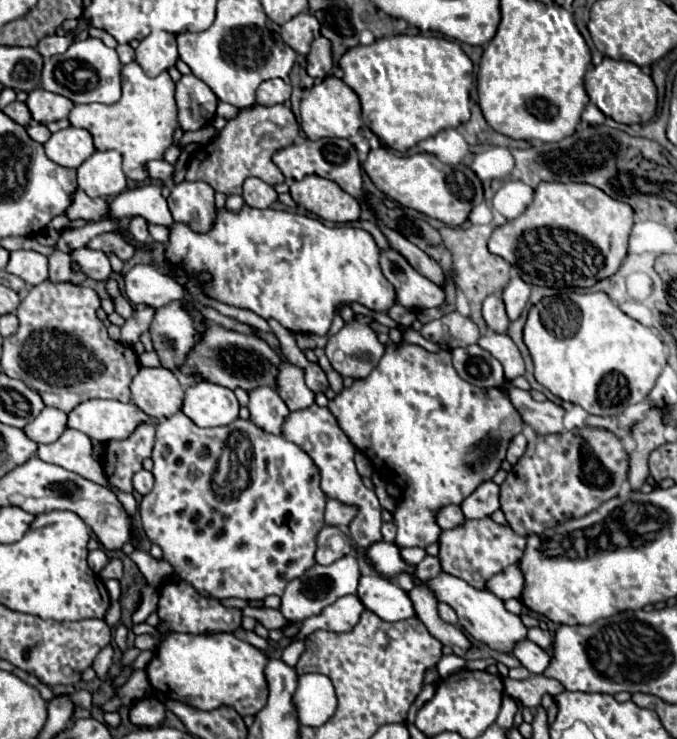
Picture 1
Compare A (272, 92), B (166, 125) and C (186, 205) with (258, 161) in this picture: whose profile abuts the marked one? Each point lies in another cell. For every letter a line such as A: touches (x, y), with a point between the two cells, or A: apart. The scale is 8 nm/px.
A: touches (272, 105)
B: apart
C: touches (202, 181)

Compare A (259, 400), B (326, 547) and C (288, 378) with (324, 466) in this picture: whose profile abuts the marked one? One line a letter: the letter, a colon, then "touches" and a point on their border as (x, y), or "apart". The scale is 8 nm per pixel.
A: touches (283, 420)
B: touches (349, 537)
C: touches (303, 408)

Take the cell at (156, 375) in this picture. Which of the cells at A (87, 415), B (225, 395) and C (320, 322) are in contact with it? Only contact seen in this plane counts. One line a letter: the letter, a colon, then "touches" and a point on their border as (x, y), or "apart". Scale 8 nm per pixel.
A: touches (142, 411)
B: touches (183, 400)
C: apart

